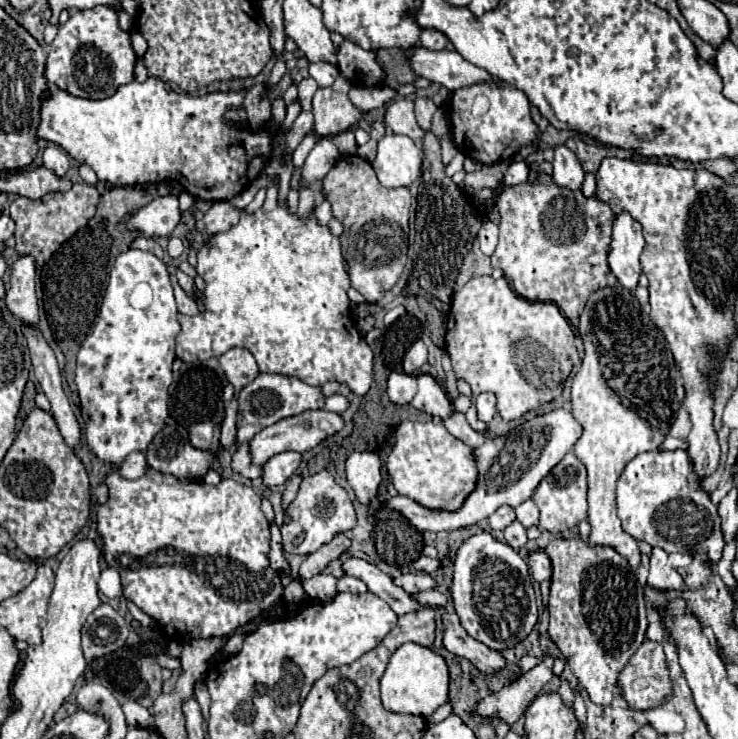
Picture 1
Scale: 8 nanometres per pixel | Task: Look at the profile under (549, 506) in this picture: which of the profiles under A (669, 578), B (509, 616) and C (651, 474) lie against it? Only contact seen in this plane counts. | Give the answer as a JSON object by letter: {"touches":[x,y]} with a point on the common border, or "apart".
{"A":"apart","B":"apart","C":"apart"}

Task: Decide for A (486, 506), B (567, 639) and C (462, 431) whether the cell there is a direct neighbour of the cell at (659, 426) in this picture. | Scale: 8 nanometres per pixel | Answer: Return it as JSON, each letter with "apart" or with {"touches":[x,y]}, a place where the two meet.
{"A":{"touches":[581,429]},"B":{"touches":[616,551]},"C":"apart"}

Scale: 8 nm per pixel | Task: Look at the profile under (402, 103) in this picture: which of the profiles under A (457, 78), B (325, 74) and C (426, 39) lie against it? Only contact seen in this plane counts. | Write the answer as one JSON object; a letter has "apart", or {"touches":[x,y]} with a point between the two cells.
{"A":"apart","B":"apart","C":"apart"}

